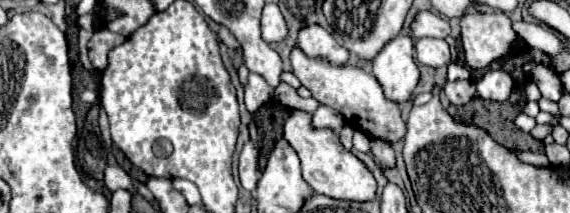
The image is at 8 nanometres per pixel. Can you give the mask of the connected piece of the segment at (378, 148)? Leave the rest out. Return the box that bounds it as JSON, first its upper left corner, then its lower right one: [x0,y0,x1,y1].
[369,136,395,170]

